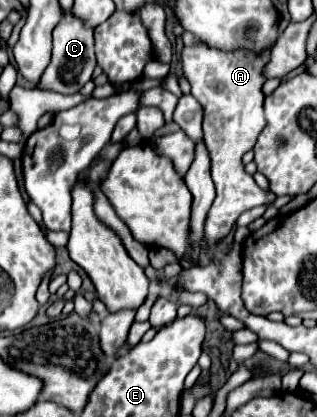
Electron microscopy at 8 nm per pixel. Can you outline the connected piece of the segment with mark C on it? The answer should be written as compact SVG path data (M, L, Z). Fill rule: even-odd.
M61 17L57 27L53 29L53 55L45 73L39 79L37 89L55 91L55 93L77 93L87 81L93 77L95 69L95 37L93 29L85 25L85 21L77 21L77 17Z

